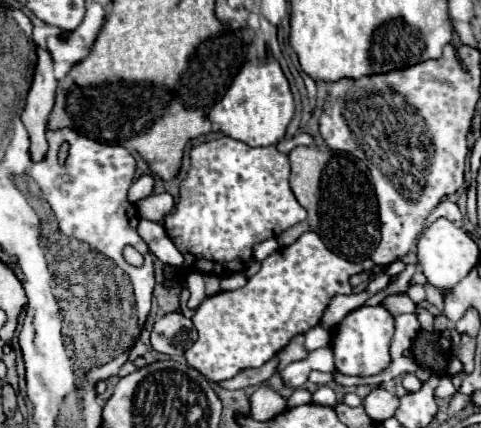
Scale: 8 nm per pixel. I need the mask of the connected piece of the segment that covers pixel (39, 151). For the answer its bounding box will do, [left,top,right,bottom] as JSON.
[22,47,56,161]

